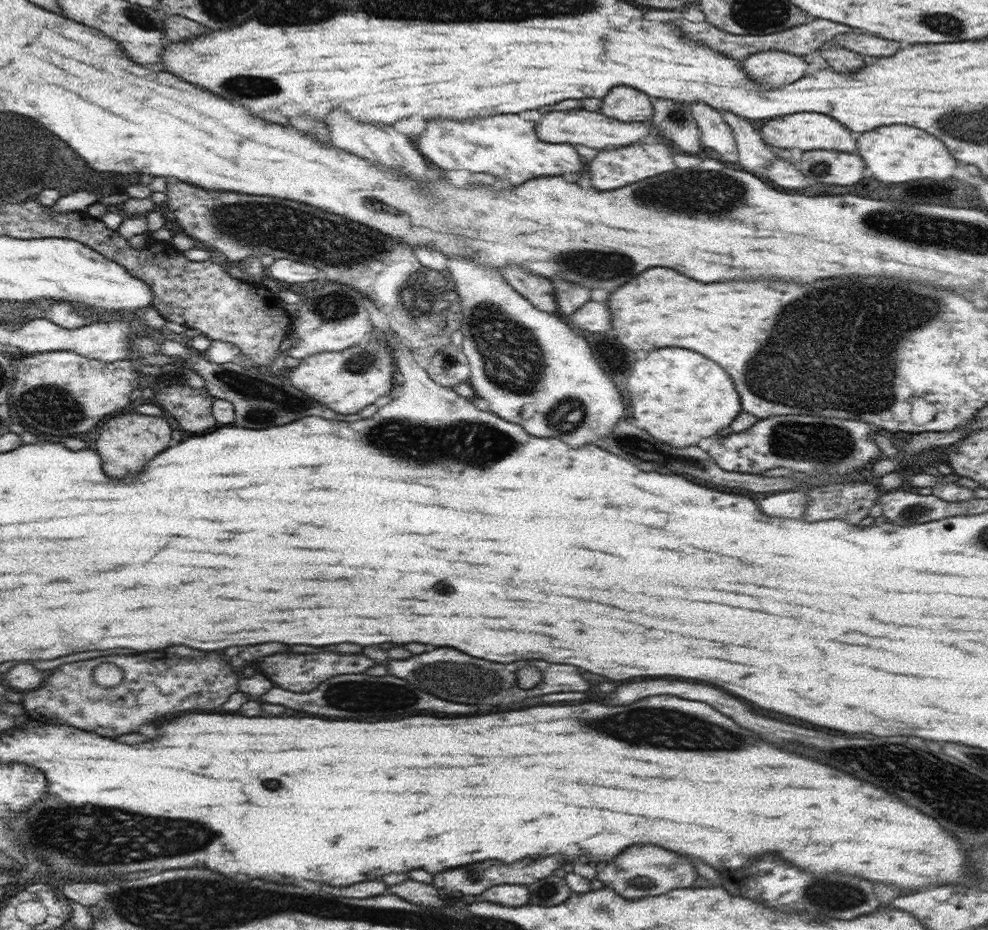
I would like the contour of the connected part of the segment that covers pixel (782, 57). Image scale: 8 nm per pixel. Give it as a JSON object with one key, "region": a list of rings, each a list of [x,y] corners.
{"region":[[[762,50],[751,54],[742,64],[752,81],[770,88],[797,82],[808,68],[804,57],[782,50]]]}

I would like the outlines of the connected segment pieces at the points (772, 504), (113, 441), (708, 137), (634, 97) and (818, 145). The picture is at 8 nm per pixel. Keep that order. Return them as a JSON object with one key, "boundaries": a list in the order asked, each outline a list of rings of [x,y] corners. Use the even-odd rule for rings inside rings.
{"boundaries":[[[[780,492],[764,498],[760,504],[764,514],[780,518],[800,518],[807,507],[807,492]]],[[[124,414],[118,418],[112,418],[106,422],[100,430],[96,450],[102,456],[102,466],[108,476],[114,478],[126,478],[136,476],[146,462],[150,462],[154,456],[164,452],[170,444],[170,432],[172,426],[160,418],[160,416],[144,416],[144,414]]],[[[694,102],[690,112],[700,129],[700,141],[704,148],[714,150],[722,156],[722,160],[736,162],[738,148],[732,128],[724,120],[723,115],[704,102]]],[[[614,86],[602,100],[602,114],[622,122],[644,122],[652,118],[652,112],[648,96],[630,86]]],[[[795,113],[783,117],[774,117],[761,128],[765,144],[780,149],[834,150],[842,152],[856,152],[856,140],[852,132],[846,130],[838,120],[818,113]]]]}

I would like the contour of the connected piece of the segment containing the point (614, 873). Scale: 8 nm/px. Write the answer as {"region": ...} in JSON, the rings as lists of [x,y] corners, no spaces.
{"region":[[[638,844],[626,848],[614,862],[598,864],[598,880],[604,882],[604,886],[612,888],[616,894],[624,898],[644,898],[644,896],[658,896],[666,894],[674,888],[688,888],[696,880],[696,870],[688,862],[686,856],[674,854],[670,850],[658,848],[654,844]]]}

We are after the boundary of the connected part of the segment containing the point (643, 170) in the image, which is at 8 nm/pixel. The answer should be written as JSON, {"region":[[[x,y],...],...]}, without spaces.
{"region":[[[668,142],[662,144],[634,144],[634,146],[622,146],[616,150],[602,150],[600,154],[590,162],[590,174],[592,184],[598,190],[612,190],[626,184],[632,184],[636,180],[644,180],[662,172],[670,172],[676,168],[673,156],[670,156]]]}

